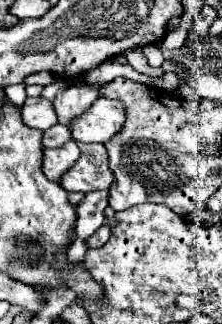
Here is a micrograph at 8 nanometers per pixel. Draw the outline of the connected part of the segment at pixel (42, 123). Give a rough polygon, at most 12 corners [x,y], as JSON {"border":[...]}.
{"border":[[27,99],[21,119],[27,127],[47,131],[57,123],[53,103]]}

